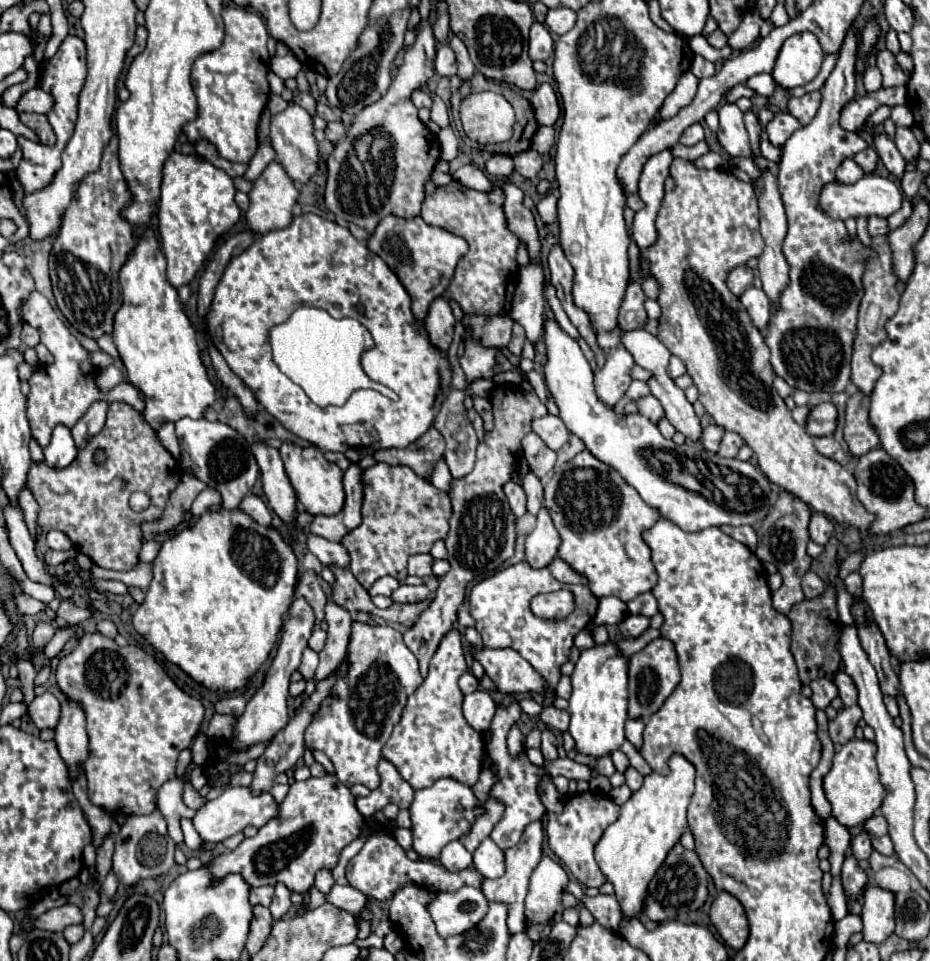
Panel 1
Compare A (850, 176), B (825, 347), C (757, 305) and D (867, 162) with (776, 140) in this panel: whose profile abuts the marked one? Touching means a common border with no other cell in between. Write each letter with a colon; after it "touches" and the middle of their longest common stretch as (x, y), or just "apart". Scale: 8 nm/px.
A: apart
B: touches (790, 136)
C: apart
D: apart

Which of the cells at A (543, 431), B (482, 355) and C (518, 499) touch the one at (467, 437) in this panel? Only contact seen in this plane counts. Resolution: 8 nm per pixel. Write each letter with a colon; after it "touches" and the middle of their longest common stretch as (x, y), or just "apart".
A: apart
B: touches (480, 378)
C: apart

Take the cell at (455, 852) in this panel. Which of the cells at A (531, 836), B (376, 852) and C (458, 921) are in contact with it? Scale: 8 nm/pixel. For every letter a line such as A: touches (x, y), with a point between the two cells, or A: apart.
A: apart
B: touches (452, 870)
C: apart

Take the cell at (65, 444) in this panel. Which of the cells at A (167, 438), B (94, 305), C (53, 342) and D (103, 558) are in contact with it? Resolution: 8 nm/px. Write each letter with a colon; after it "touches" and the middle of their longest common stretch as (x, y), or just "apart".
A: apart
B: apart
C: touches (52, 432)
D: touches (61, 468)

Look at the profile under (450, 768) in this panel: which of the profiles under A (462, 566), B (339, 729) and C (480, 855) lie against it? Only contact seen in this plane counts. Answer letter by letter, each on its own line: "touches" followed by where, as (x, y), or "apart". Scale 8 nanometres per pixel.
A: touches (435, 652)
B: touches (400, 717)
C: apart

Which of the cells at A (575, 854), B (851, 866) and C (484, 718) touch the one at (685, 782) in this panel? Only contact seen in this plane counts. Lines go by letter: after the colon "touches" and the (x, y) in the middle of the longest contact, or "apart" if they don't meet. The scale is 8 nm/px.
A: touches (598, 841)
B: apart
C: apart

